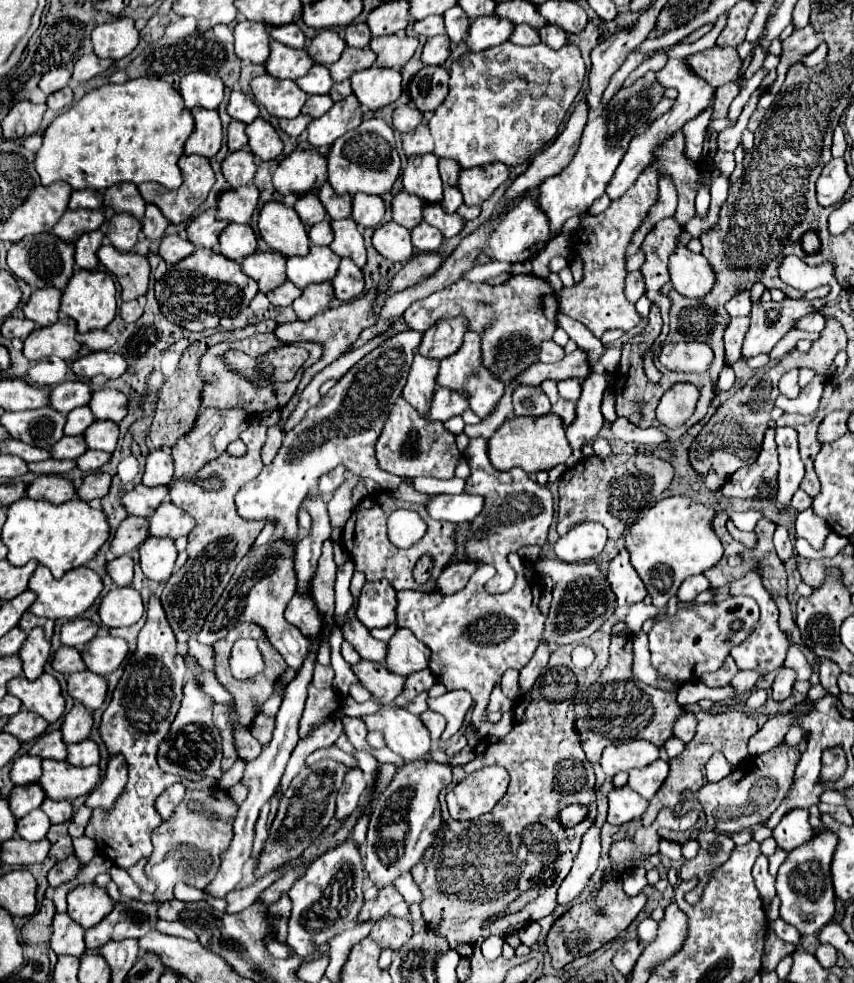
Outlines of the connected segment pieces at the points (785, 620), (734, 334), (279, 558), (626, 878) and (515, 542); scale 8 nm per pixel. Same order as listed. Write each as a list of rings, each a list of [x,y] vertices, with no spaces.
[[[719,510],[717,516],[715,516],[715,520],[713,520],[713,528],[715,528],[717,536],[721,538],[721,542],[723,542],[723,546],[725,546],[725,556],[723,556],[723,560],[721,560],[717,566],[713,566],[713,570],[707,570],[707,572],[705,572],[705,576],[707,576],[709,582],[711,582],[711,588],[721,588],[721,586],[729,584],[731,580],[739,580],[739,578],[747,576],[749,572],[759,570],[759,574],[761,574],[761,578],[763,578],[763,586],[767,588],[767,592],[771,592],[771,596],[773,596],[773,600],[775,600],[775,604],[777,604],[779,610],[779,628],[781,628],[785,634],[791,634],[797,626],[795,626],[791,605],[787,599],[787,573],[785,566],[783,562],[779,560],[779,556],[775,554],[775,546],[773,546],[775,522],[771,522],[769,518],[761,518],[761,520],[757,522],[757,526],[755,526],[757,544],[755,544],[755,548],[747,548],[747,546],[743,546],[741,542],[737,542],[737,540],[729,534],[729,530],[727,530],[727,520],[729,520],[729,516],[727,516],[725,510]]]
[[[731,318],[727,330],[725,330],[725,356],[729,364],[735,364],[741,358],[741,346],[743,346],[743,338],[749,330],[749,318]]]
[[[271,542],[271,544],[263,544],[263,546],[251,546],[251,550],[245,554],[241,564],[237,566],[237,570],[235,570],[229,586],[221,594],[219,602],[209,612],[205,626],[199,632],[197,640],[201,644],[211,646],[219,638],[225,638],[227,632],[235,624],[253,622],[267,630],[269,642],[275,646],[275,650],[279,650],[279,654],[283,656],[287,666],[291,666],[293,670],[299,670],[299,666],[303,666],[307,654],[311,652],[311,648],[309,648],[311,644],[295,626],[287,624],[287,620],[283,618],[283,610],[285,610],[287,602],[291,600],[291,596],[295,594],[295,590],[297,590],[295,550],[291,550],[291,546],[287,546],[287,542]]]
[[[641,866],[631,868],[627,874],[621,876],[621,880],[623,880],[625,892],[627,892],[629,896],[635,896],[635,894],[639,894],[639,892],[645,888],[645,884],[647,884],[647,880],[645,880],[645,868],[641,868]]]
[[[471,438],[465,450],[465,460],[471,466],[471,476],[467,478],[465,492],[481,494],[485,498],[483,512],[473,520],[471,532],[465,544],[465,556],[471,560],[479,560],[483,564],[493,564],[496,575],[485,584],[490,594],[507,592],[513,586],[516,573],[507,560],[507,554],[519,550],[523,546],[543,546],[547,542],[547,530],[553,518],[553,498],[549,488],[539,486],[533,476],[525,470],[511,468],[507,472],[499,472],[491,466],[487,458],[487,440]]]

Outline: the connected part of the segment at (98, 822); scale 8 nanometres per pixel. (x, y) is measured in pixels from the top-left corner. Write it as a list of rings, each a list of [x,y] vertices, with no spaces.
[[[153,596],[147,604],[147,620],[139,632],[137,650],[127,660],[123,676],[99,726],[109,754],[123,754],[129,766],[129,782],[113,810],[109,814],[97,810],[85,830],[85,836],[97,842],[99,854],[109,858],[119,868],[129,868],[137,860],[151,856],[151,832],[161,824],[161,816],[155,810],[155,800],[171,784],[183,782],[181,776],[159,770],[157,750],[159,742],[167,738],[167,730],[171,728],[171,722],[181,706],[185,674],[185,656],[179,654],[175,634],[165,618],[161,602]]]

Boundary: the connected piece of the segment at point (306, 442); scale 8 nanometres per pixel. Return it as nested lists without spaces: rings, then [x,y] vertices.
[[[403,330],[403,332],[395,334],[393,338],[381,342],[375,350],[371,350],[355,366],[351,366],[349,372],[327,392],[327,396],[323,396],[321,402],[305,414],[303,422],[285,434],[283,446],[279,448],[273,464],[265,466],[255,480],[247,482],[237,492],[237,496],[235,496],[237,512],[243,518],[261,518],[263,516],[263,518],[275,520],[277,526],[281,526],[285,530],[283,536],[295,544],[297,530],[299,530],[297,510],[299,510],[305,494],[315,490],[319,478],[323,474],[327,474],[329,470],[333,470],[335,466],[345,466],[349,472],[357,474],[359,478],[369,478],[369,480],[375,480],[385,490],[395,490],[401,484],[401,477],[383,472],[379,468],[377,458],[375,458],[375,440],[381,434],[381,428],[383,428],[383,422],[391,410],[391,404],[401,396],[401,390],[407,380],[407,370],[411,368],[411,358],[415,356],[415,350],[419,348],[421,338],[423,338],[423,334],[419,334],[415,330]]]

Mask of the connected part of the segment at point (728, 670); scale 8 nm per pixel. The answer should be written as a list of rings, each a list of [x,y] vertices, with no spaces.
[[[729,656],[727,662],[723,664],[723,668],[719,668],[717,672],[713,674],[705,674],[701,678],[703,684],[707,684],[709,688],[715,688],[715,686],[725,686],[725,684],[731,684],[731,680],[735,678],[735,674],[739,672],[739,668],[735,666],[735,660]]]

